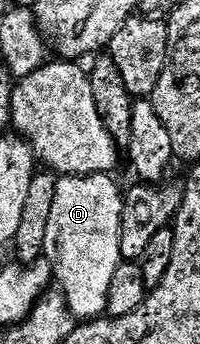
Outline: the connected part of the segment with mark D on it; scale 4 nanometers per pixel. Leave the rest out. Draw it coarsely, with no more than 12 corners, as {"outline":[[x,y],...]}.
{"outline":[[60,177],[43,245],[70,313],[106,311],[124,195]]}

